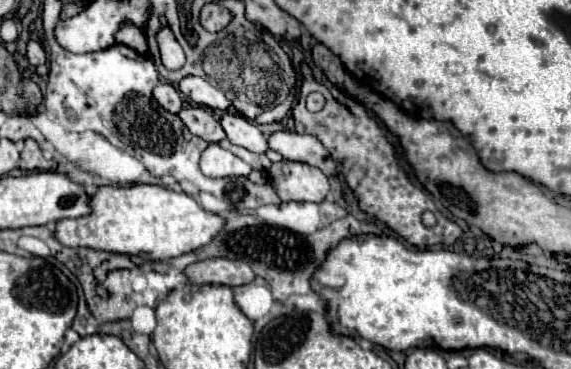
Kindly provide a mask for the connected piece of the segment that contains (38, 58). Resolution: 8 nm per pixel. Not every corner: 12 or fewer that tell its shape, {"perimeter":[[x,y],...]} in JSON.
{"perimeter":[[30,40],[26,58],[30,66],[46,62],[44,48]]}

